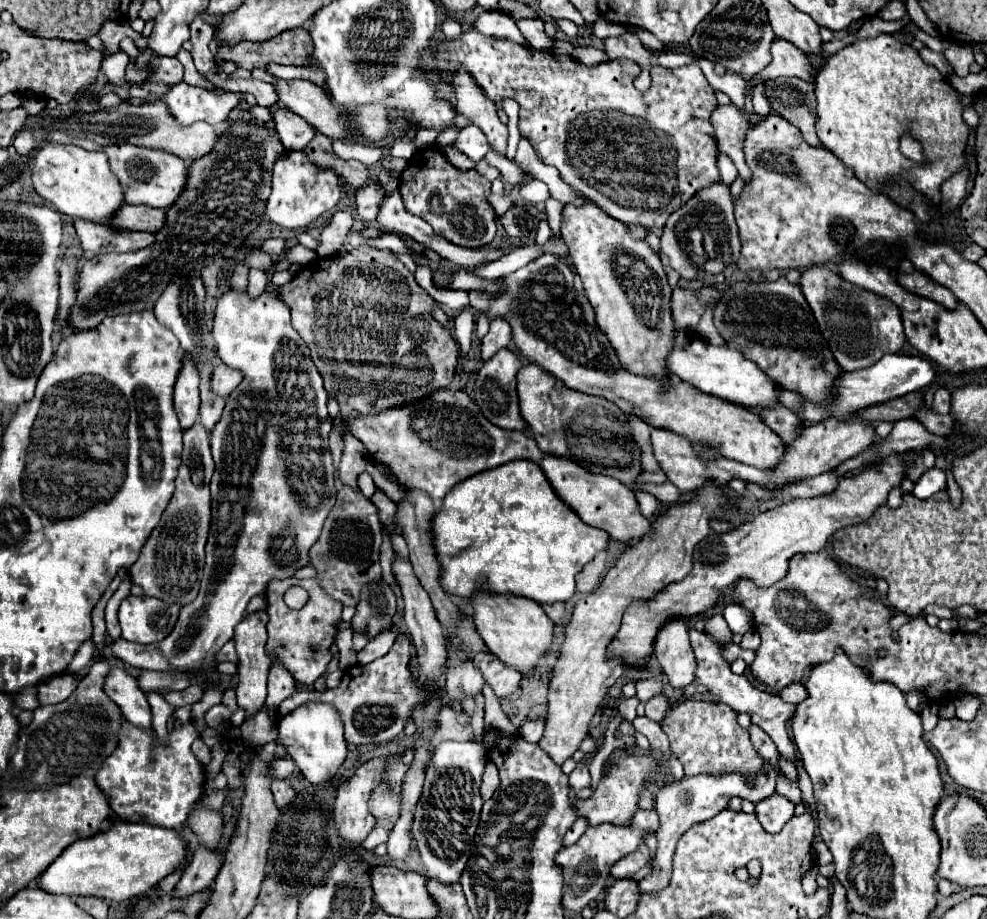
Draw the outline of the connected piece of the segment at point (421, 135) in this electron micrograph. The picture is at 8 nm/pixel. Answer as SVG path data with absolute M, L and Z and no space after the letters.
M420 129L416 135L414 135L414 139L412 139L412 143L416 145L416 147L426 147L426 145L432 145L436 141L436 131L432 133L432 129Z

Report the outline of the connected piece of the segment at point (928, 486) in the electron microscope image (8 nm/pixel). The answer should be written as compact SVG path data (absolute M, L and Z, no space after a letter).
M934 467L930 471L926 471L918 481L916 481L916 487L914 487L914 495L918 499L928 499L940 491L946 491L948 489L948 483L946 483L946 471Z

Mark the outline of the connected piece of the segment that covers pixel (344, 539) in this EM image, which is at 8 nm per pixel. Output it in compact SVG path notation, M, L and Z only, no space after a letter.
M344 485L338 491L330 515L326 517L320 539L312 545L310 551L310 565L316 569L316 581L344 607L356 607L360 599L360 589L366 583L382 581L380 547L382 521L378 507L366 495L362 495L360 489Z

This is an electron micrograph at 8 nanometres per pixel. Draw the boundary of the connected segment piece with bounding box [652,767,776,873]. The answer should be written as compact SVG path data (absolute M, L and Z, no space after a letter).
M764 767L764 771L756 777L754 787L746 787L742 775L720 775L720 777L696 775L696 777L684 777L680 783L670 783L670 785L662 787L656 795L656 813L660 817L660 827L656 831L658 847L656 847L656 855L652 859L652 871L672 873L672 855L674 855L680 835L686 829L690 829L694 823L708 821L714 815L718 815L726 807L728 799L742 797L746 801L760 803L762 799L766 799L768 795L774 793L774 787L776 787L776 773L772 767Z

